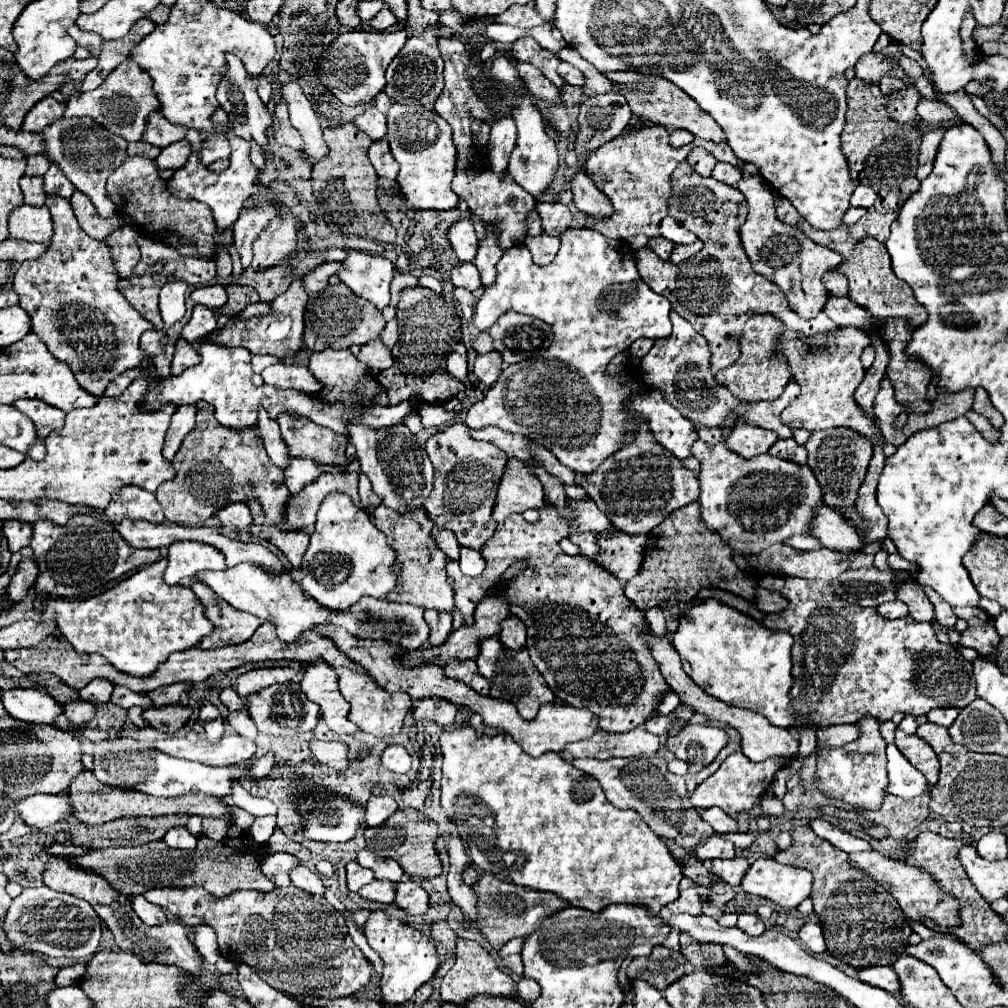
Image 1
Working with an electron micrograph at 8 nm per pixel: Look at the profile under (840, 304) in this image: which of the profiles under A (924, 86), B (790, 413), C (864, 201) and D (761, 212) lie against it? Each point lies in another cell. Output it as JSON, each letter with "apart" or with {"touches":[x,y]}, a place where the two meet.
{"A":"apart","B":{"touches":[854,326]},"C":"apart","D":{"touches":[824,303]}}

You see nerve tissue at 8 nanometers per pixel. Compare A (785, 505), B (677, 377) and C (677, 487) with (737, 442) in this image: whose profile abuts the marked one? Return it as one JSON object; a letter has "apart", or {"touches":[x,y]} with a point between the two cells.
{"A":{"touches":[738,453]},"B":{"touches":[760,426]},"C":"apart"}

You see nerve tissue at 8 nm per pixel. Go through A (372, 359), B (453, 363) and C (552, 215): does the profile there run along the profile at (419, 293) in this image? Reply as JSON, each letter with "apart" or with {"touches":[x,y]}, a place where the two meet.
{"A":{"touches":[391,364]},"B":{"touches":[446,361]},"C":"apart"}

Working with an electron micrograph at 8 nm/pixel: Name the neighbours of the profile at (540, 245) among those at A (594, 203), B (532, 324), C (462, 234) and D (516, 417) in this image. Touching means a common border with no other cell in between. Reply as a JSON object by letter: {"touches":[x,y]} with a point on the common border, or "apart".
{"A":"apart","B":"apart","C":"apart","D":{"touches":[532,257]}}

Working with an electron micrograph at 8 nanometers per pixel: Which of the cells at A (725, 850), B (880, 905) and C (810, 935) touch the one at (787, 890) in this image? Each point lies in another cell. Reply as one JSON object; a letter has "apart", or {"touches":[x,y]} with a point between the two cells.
{"A":"apart","B":{"touches":[797,867]},"C":"apart"}

